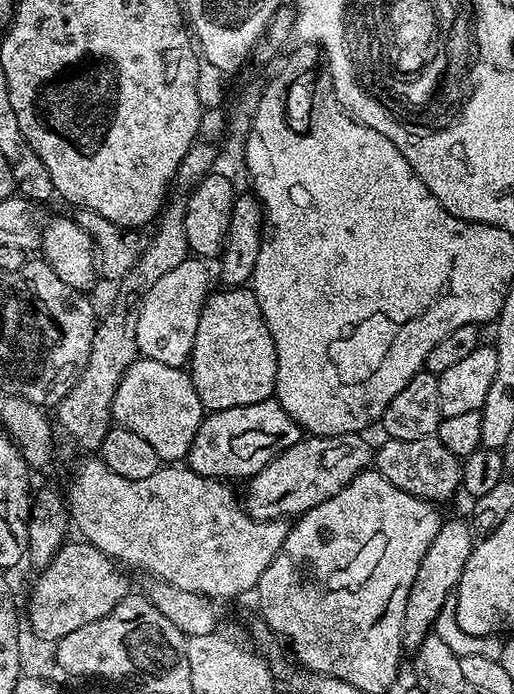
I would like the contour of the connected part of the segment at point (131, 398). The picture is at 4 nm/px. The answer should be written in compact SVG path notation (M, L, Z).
M137 358L126 374L122 374L118 390L114 390L113 421L138 434L138 438L146 438L161 462L180 462L187 457L194 434L198 434L198 426L205 415L198 390L194 390L191 371L166 366L166 362Z

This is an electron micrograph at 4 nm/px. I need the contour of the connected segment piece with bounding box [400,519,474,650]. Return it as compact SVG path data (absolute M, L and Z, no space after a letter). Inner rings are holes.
M445 519L441 523L434 542L430 542L430 550L422 557L418 566L418 574L414 574L414 582L406 598L406 614L400 635L400 643L405 649L414 650L433 631L432 623L440 616L444 603L449 603L456 583L462 578L462 570L470 558L474 547L474 533L471 523L464 520Z

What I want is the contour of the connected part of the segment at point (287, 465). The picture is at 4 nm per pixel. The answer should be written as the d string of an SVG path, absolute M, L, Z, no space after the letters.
M358 432L341 436L314 436L302 438L294 446L282 450L257 476L247 481L248 493L242 504L248 515L256 520L283 520L299 518L314 506L334 498L358 473L373 463L374 448Z

